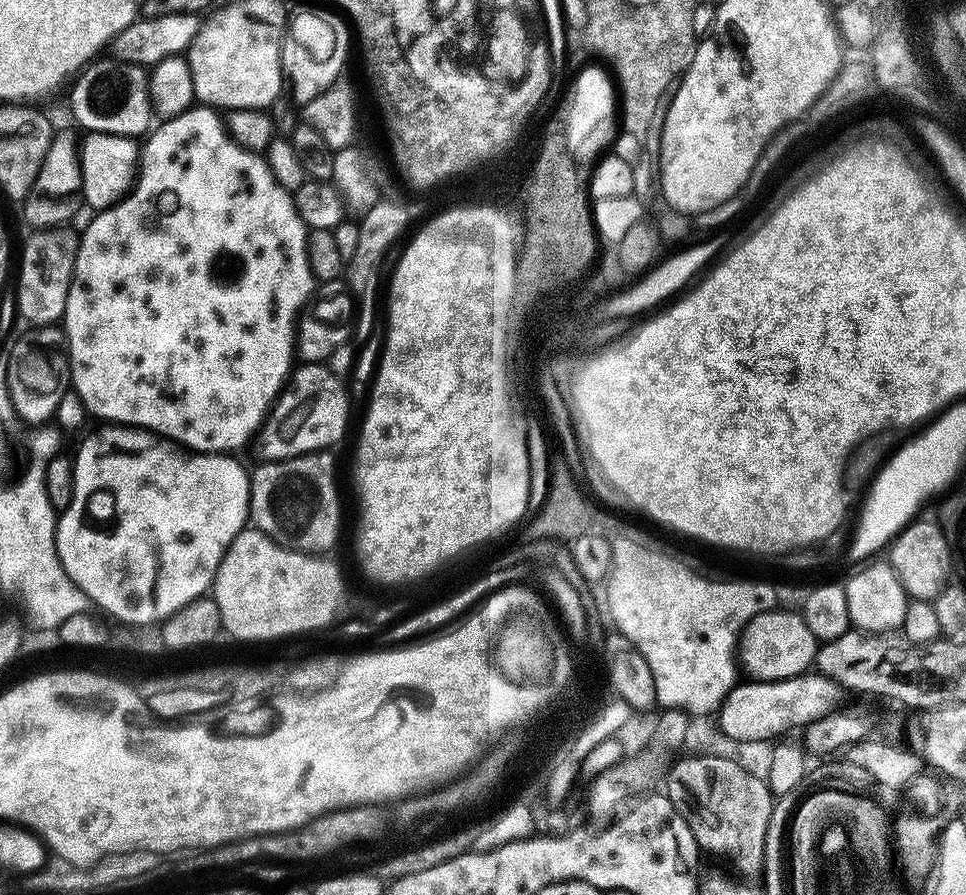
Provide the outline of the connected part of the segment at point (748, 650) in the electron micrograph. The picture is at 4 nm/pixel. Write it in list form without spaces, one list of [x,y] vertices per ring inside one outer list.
[[[783,606],[758,614],[744,627],[738,645],[739,661],[753,672],[759,681],[789,680],[805,675],[815,665],[818,641],[806,626],[799,611],[787,612]]]

